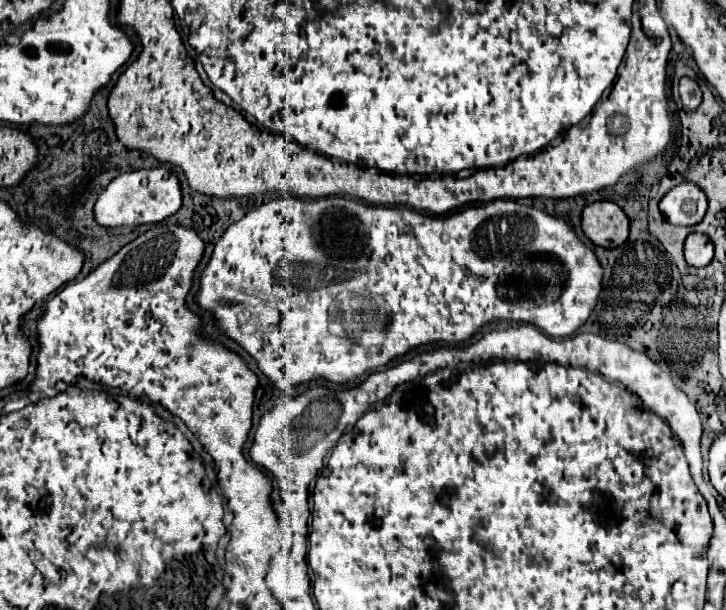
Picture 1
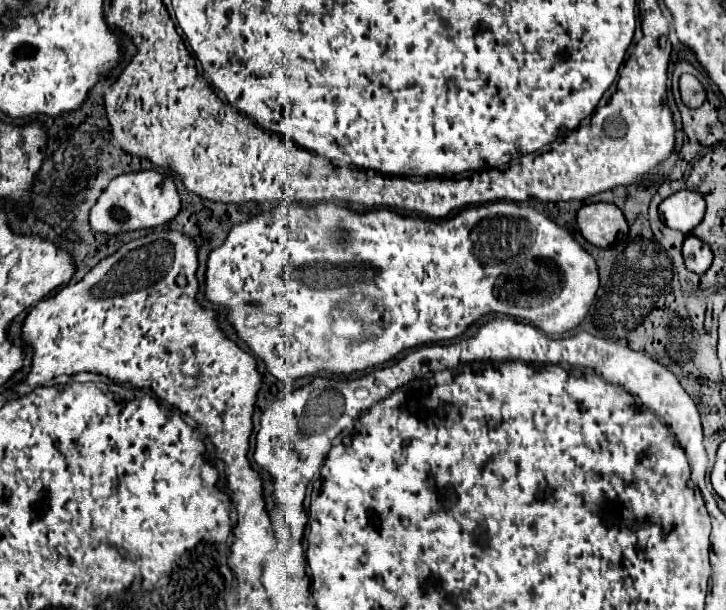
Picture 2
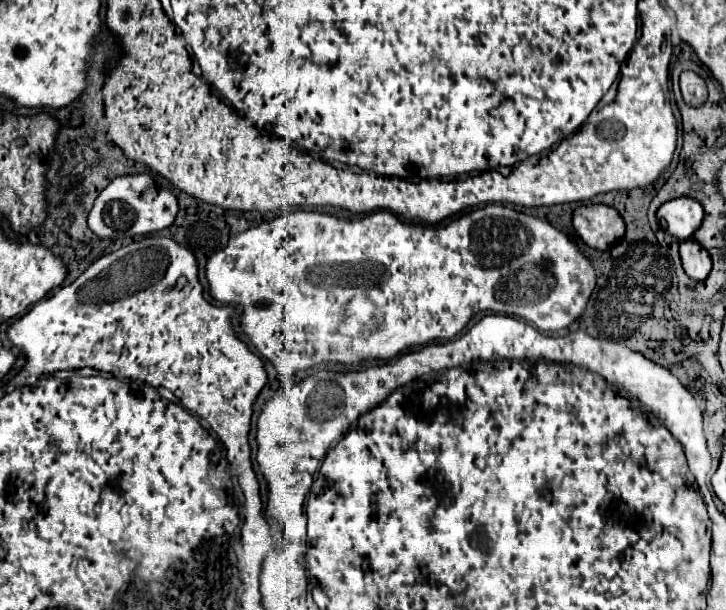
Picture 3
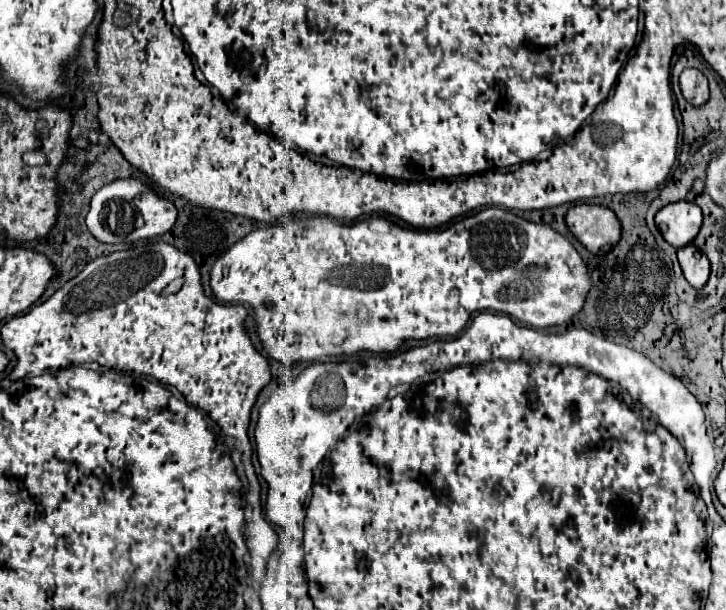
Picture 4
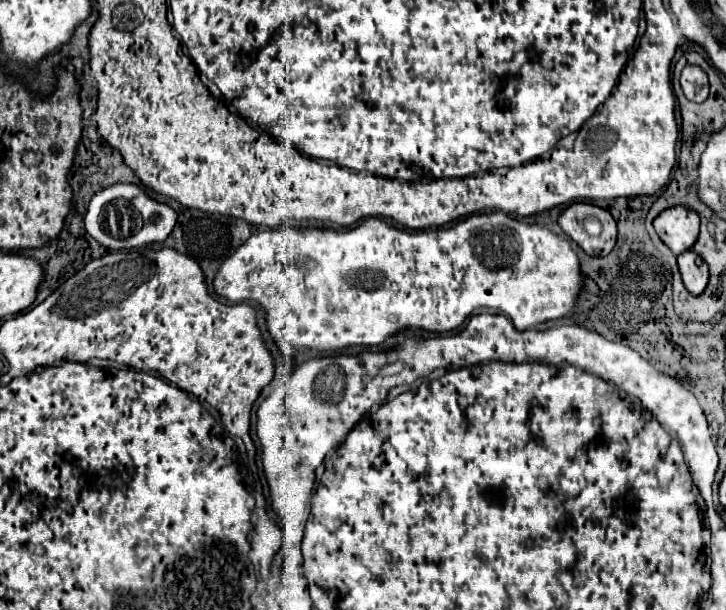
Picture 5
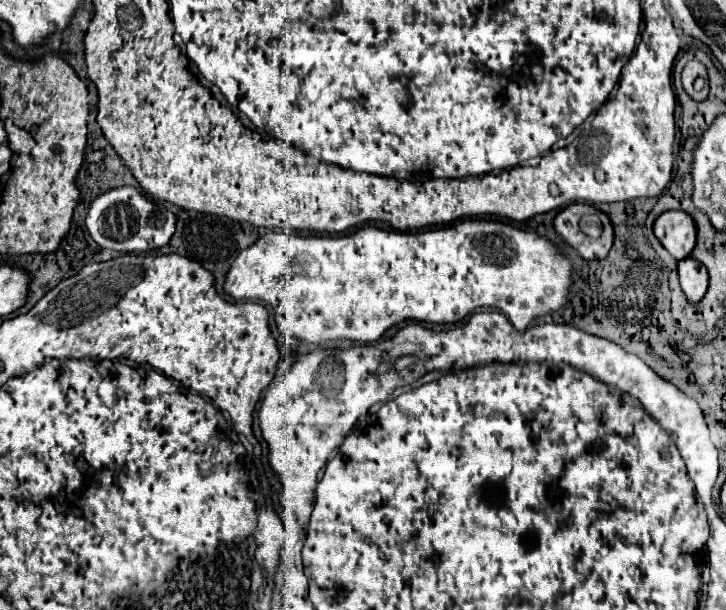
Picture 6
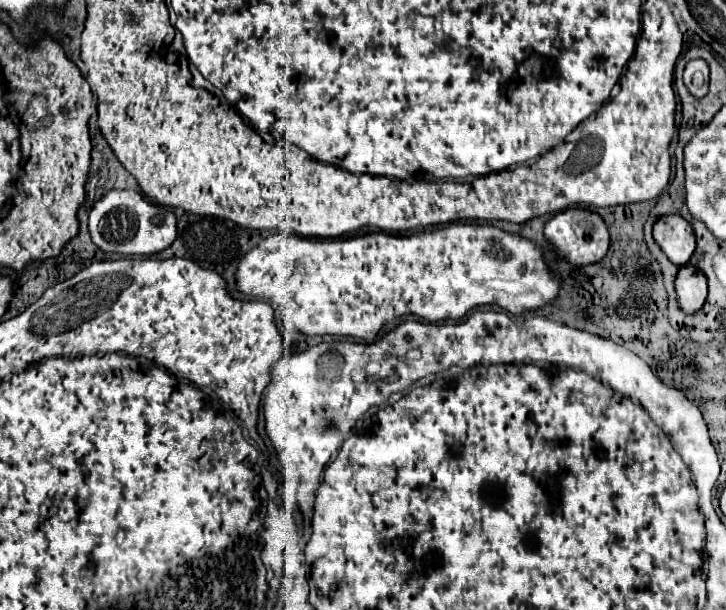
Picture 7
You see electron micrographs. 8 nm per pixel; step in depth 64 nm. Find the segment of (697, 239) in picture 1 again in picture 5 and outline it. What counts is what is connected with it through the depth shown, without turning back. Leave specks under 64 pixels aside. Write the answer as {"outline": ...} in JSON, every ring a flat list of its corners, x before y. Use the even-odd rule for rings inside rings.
{"outline":[[688,250,688,252,678,256,678,268,680,268,682,282,684,282,686,290,692,296,700,296,706,290,706,284,708,284,706,262,694,250]]}

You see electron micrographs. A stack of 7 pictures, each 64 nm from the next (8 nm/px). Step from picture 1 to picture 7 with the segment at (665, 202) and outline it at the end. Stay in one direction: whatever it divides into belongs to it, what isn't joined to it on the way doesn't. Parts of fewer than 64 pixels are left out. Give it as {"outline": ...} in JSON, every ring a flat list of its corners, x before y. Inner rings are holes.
{"outline":[[676,214,664,216,654,224,654,240,676,266,686,266,696,248,696,238,690,224]]}

